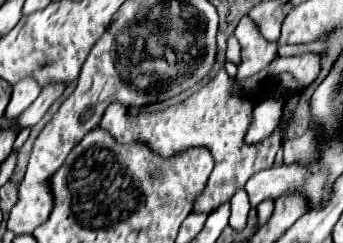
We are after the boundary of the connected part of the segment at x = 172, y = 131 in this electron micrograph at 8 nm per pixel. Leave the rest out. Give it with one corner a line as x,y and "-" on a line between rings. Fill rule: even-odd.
220,69
216,79
212,79
208,85
204,85
200,91
196,91
190,99
186,99
180,105
174,105
166,111
154,111
154,113
138,113
136,117
128,115
124,105
110,105
108,113
104,113
100,127
106,129
118,143
144,143
150,151
160,155
162,159
174,157
178,153
184,153
192,147
206,147
214,157
214,171
208,179
206,193
200,195
200,211
210,213
218,209
222,203
230,201
230,197
246,185
246,181
262,171
272,167
274,157
280,149
280,131
272,133
272,137
256,143
256,145
244,145
244,129
248,129
252,120
252,109
258,103
258,99
265,93
265,85
255,94
234,95
232,93
232,81
226,75
226,69

